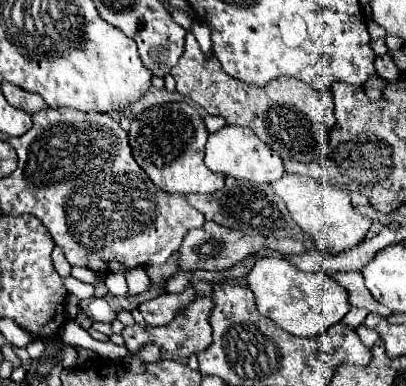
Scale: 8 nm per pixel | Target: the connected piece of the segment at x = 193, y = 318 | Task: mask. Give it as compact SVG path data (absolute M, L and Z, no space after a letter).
M199 298L197 302L193 302L183 312L183 316L177 316L167 326L161 326L161 328L149 328L149 326L141 326L141 324L127 326L123 330L125 346L127 346L129 352L137 352L141 346L145 346L149 342L155 342L159 348L167 350L169 354L173 354L177 358L189 358L191 354L197 354L197 352L205 350L211 344L211 328L209 328L209 322L207 322L207 316L209 316L211 308L213 308L211 298Z

